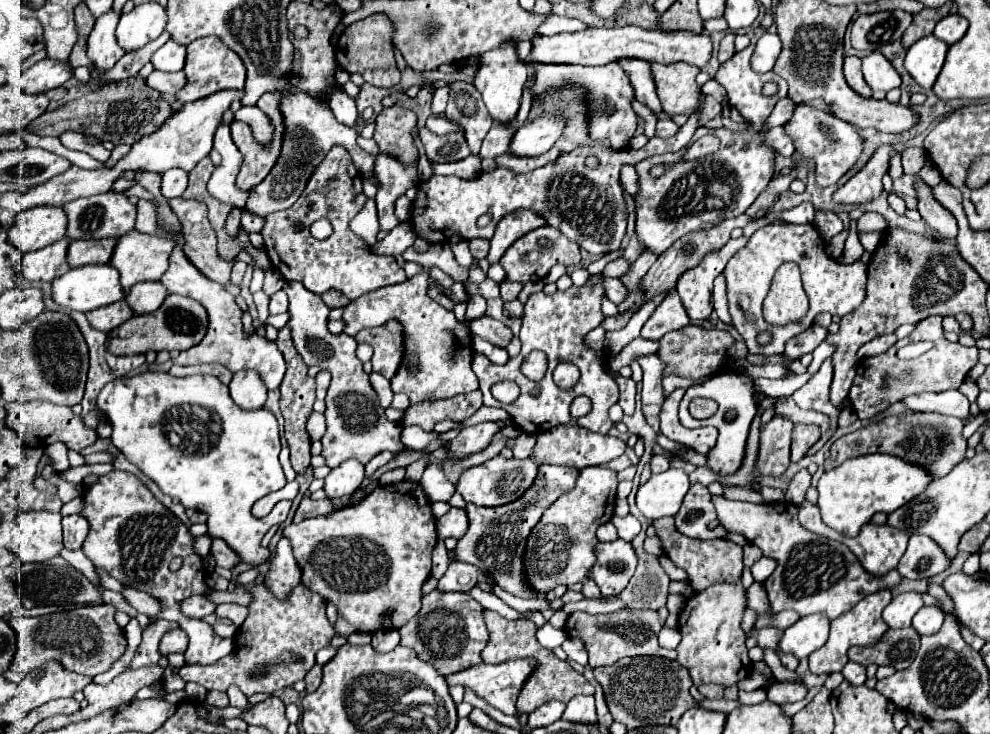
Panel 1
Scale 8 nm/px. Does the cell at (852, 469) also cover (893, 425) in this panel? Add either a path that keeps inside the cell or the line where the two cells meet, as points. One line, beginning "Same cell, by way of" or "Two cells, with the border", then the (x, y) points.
Two cells, with the border (826, 472), (837, 468), (846, 460), (857, 458), (858, 456), (886, 453), (899, 456), (908, 462), (918, 463), (920, 466), (925, 466), (936, 478)

